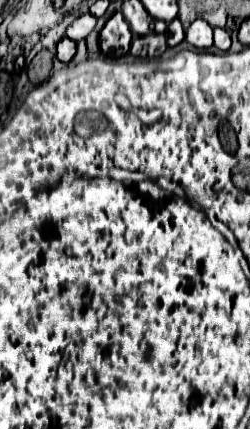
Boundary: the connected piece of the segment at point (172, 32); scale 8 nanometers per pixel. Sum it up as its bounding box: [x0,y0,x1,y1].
[166,19,184,47]

